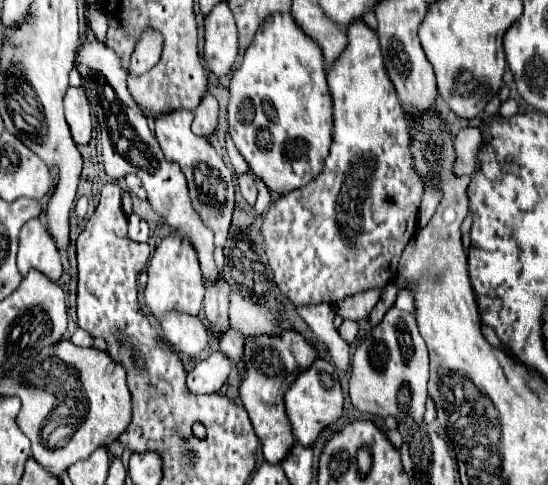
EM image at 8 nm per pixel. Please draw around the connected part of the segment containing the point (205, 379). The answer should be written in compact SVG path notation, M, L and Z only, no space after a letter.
M214 352L208 358L200 360L188 372L188 380L186 380L188 388L194 394L218 392L222 388L222 384L226 382L230 370L232 370L232 362L222 352Z

